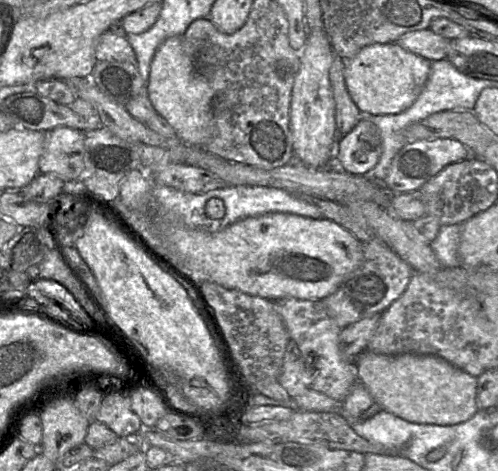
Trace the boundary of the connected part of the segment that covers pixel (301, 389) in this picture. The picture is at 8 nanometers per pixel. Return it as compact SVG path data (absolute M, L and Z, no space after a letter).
M289 341L278 382L287 391L290 398L295 398L311 388L313 376L307 371L298 346Z

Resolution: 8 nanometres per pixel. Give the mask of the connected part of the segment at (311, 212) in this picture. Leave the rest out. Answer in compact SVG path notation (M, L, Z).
M224 186L210 191L210 199L219 198L225 205L225 216L220 223L220 227L225 228L239 220L247 217L264 215L269 213L289 213L307 218L323 218L318 207L300 199L286 190L265 186Z

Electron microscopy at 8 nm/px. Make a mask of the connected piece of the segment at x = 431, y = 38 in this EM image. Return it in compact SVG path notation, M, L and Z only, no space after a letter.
M430 29L408 32L401 36L396 43L428 61L446 59L450 53L450 40L435 34Z

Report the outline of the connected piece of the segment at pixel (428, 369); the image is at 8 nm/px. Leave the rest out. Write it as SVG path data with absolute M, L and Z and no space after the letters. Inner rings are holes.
M364 350L356 359L359 382L384 411L408 422L456 425L478 411L477 377L433 355L382 355Z

